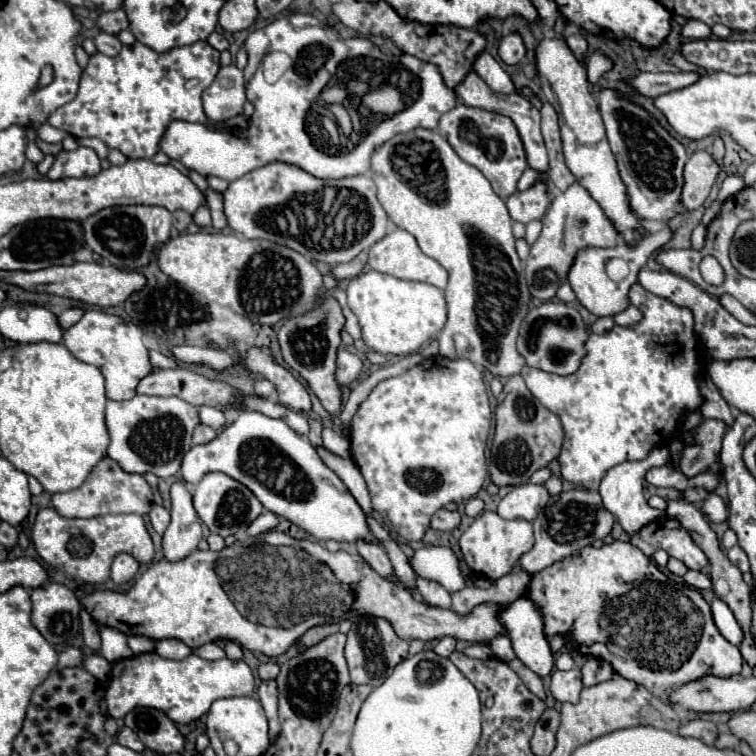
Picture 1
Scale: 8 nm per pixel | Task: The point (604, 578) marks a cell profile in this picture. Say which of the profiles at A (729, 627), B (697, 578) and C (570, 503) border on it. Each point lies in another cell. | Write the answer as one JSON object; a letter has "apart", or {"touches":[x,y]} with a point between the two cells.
{"A":{"touches":[718,629]},"B":{"touches":[694,587]},"C":{"touches":[561,558]}}

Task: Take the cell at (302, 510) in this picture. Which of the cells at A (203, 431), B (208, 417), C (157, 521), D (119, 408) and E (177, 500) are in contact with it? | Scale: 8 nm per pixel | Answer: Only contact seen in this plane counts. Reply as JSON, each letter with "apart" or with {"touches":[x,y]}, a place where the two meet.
{"A":{"touches":[206,442]},"B":{"touches":[224,425]},"C":"apart","D":{"touches":[182,459]},"E":{"touches":[185,482]}}

